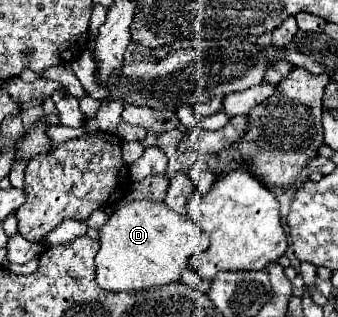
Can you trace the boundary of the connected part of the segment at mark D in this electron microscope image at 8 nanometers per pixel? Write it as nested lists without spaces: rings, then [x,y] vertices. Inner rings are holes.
[[[154,201],[120,205],[98,233],[100,251],[96,255],[96,283],[108,291],[140,291],[180,281],[190,257],[208,249],[208,235],[194,221]]]

